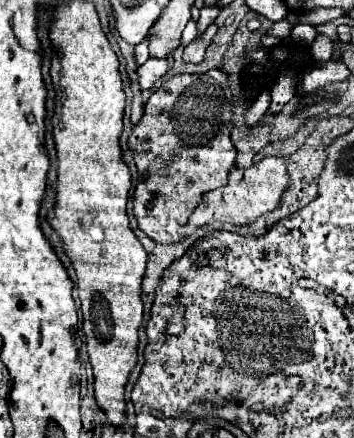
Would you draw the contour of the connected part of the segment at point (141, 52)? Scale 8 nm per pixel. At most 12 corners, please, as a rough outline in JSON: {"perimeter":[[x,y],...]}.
{"perimeter":[[152,36],[136,44],[136,62],[140,66],[150,58]]}

